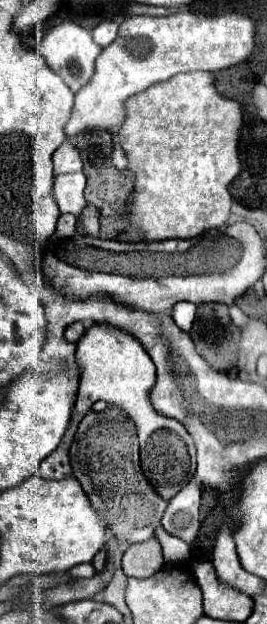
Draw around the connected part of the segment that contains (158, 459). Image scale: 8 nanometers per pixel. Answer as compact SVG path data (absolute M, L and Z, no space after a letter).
M92 326L78 342L76 360L82 368L76 410L86 414L94 402L104 400L120 406L136 424L140 440L140 460L146 478L166 500L176 496L196 472L196 448L192 436L174 418L158 414L150 404L150 390L156 382L156 366L142 344L128 332L112 326Z

